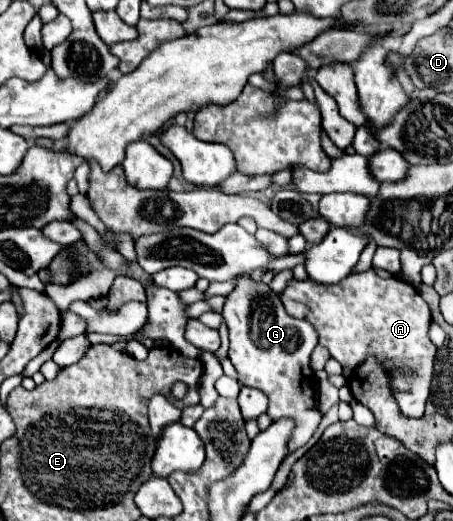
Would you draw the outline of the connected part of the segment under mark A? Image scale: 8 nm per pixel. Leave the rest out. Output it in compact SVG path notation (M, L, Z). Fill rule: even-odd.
M372 269L364 273L352 273L336 285L322 285L312 279L304 279L304 281L292 279L286 285L286 289L280 293L280 301L290 317L304 319L316 327L320 335L320 345L324 345L340 365L350 365L354 369L360 363L364 363L368 355L376 355L376 359L380 359L380 363L388 371L388 377L392 381L394 395L402 413L408 417L418 417L420 413L424 413L424 405L430 395L436 347L428 337L428 327L432 321L430 309L410 283L406 283L400 277L382 279Z

